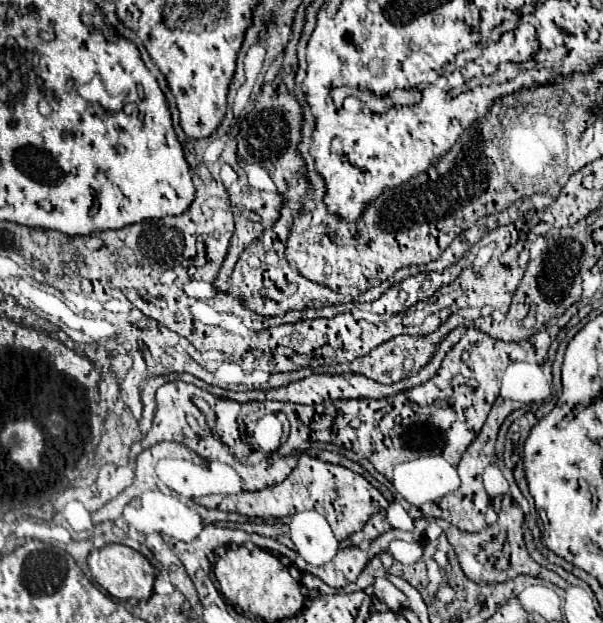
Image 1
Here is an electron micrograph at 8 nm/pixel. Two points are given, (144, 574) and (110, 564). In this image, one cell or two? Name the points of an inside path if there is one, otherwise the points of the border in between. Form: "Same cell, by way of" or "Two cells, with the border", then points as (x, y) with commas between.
Same cell, by way of (126, 560)

